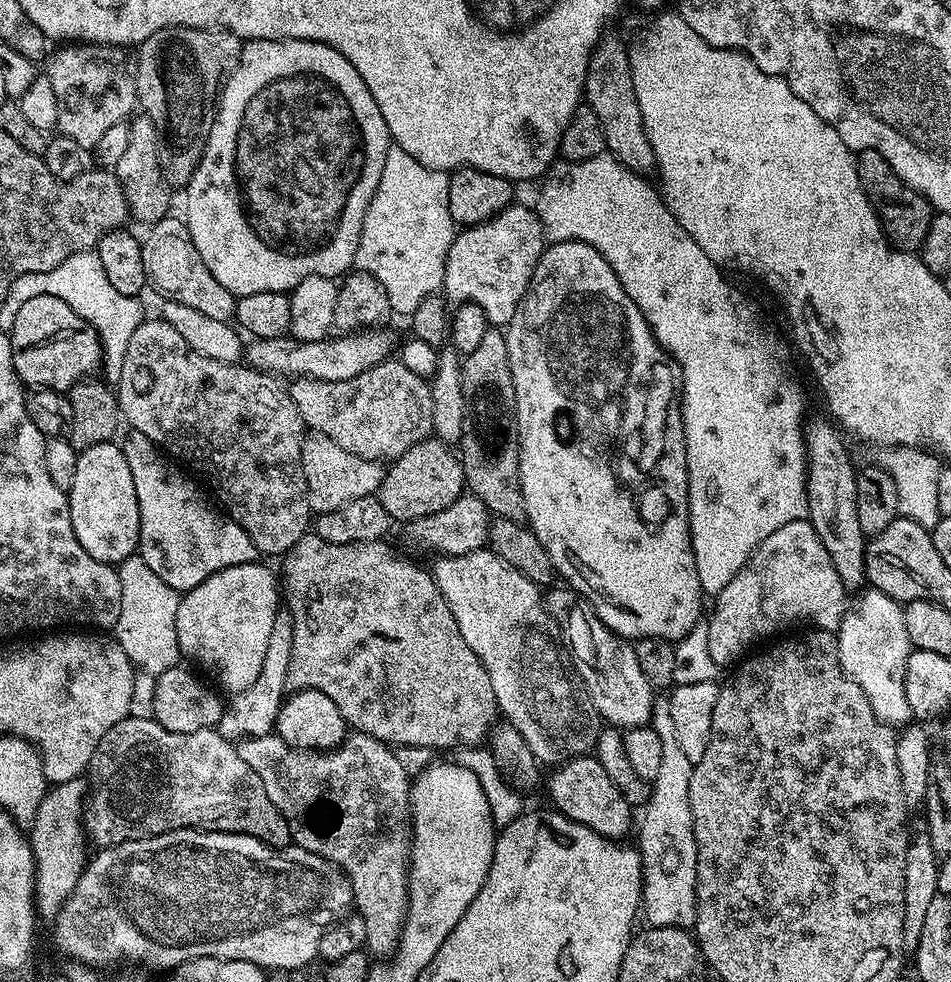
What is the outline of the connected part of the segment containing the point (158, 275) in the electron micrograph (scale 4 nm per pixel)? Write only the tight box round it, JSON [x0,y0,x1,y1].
[142,214,237,321]

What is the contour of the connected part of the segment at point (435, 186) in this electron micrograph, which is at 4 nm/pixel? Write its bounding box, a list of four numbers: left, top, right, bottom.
[355,146,458,318]

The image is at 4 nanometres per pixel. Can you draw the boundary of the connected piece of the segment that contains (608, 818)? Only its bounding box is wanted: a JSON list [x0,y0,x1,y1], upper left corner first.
[548,755,633,841]

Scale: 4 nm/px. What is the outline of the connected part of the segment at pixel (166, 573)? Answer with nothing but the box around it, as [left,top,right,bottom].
[122,430,262,594]

